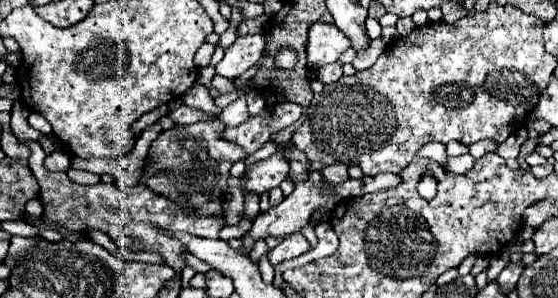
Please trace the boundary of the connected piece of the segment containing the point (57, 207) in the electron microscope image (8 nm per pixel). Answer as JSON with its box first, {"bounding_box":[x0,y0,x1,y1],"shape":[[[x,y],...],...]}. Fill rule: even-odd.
{"bounding_box":[22,140,224,272],"shape":[[[24,140],[22,142],[26,148],[30,148],[30,158],[28,158],[28,166],[34,174],[34,178],[40,184],[40,200],[44,204],[44,216],[50,222],[60,222],[66,228],[86,234],[88,228],[98,228],[102,232],[106,232],[110,238],[122,238],[122,236],[136,236],[140,240],[144,240],[150,250],[160,252],[166,260],[166,266],[176,268],[178,272],[184,268],[184,260],[182,260],[182,252],[186,250],[184,244],[180,244],[174,238],[168,238],[164,234],[160,234],[156,228],[178,228],[178,230],[186,230],[194,236],[204,236],[204,238],[218,238],[218,232],[224,224],[224,220],[214,220],[214,218],[204,218],[204,220],[188,220],[180,208],[176,208],[176,204],[168,204],[168,200],[164,200],[164,196],[156,196],[156,192],[150,192],[148,188],[134,186],[128,188],[126,192],[122,192],[116,184],[104,184],[98,182],[94,186],[80,186],[74,184],[64,172],[46,172],[46,168],[42,166],[46,154],[42,150],[42,146],[36,140]]]}

